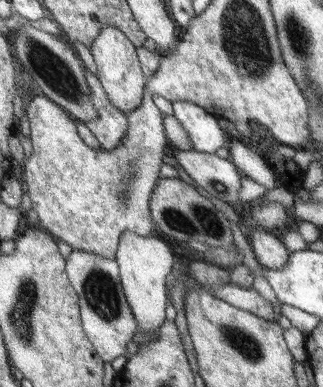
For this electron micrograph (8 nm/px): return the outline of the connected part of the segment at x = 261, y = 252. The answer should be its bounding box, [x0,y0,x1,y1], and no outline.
[248,229,292,270]

